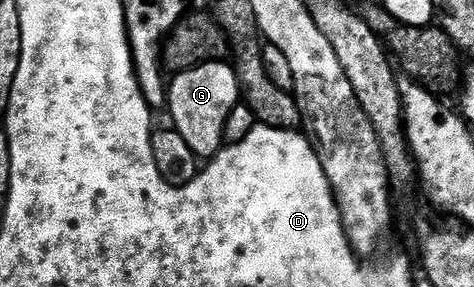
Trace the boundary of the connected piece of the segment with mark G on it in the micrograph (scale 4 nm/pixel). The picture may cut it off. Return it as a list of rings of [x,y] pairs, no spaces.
[[[208,61],[195,68],[180,70],[168,84],[167,112],[173,121],[172,128],[199,159],[210,159],[223,147],[225,120],[241,99],[235,70],[224,63]]]

